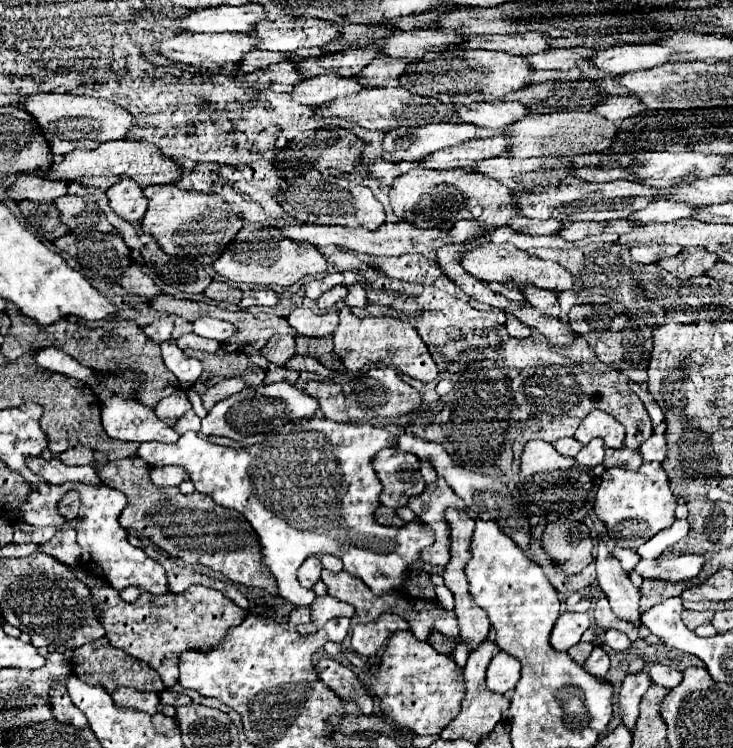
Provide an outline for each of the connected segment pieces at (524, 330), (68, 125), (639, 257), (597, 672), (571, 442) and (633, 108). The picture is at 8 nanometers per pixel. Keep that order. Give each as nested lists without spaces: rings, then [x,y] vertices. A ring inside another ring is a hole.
[[[507,312],[505,328],[507,328],[509,336],[513,336],[513,338],[527,338],[527,336],[531,334],[531,328],[529,328],[529,326],[525,326],[523,322],[519,322],[519,320],[517,320],[513,314],[509,314],[509,312]]]
[[[35,94],[25,102],[25,110],[33,114],[41,130],[45,130],[53,154],[69,154],[73,150],[93,150],[109,140],[123,140],[135,122],[135,116],[125,108],[93,96],[73,96],[73,94]]]
[[[637,246],[631,248],[631,258],[641,264],[649,262],[659,262],[667,256],[675,256],[681,252],[681,246]]]
[[[595,646],[593,652],[591,652],[591,656],[587,658],[587,662],[583,664],[583,668],[589,674],[597,676],[597,678],[605,678],[607,670],[609,670],[609,656],[605,654],[605,650],[601,646]]]
[[[561,438],[555,442],[555,448],[565,456],[575,456],[583,448],[583,444],[577,442],[575,438]]]
[[[611,96],[597,108],[597,112],[609,120],[623,120],[629,116],[637,116],[643,110],[645,104],[637,96]]]

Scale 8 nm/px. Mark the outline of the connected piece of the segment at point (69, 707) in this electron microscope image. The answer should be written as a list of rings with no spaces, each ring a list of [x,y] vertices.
[[[65,686],[53,688],[53,716],[59,722],[69,722],[69,724],[73,724],[79,730],[89,728],[85,714],[69,700],[69,694],[67,694]]]

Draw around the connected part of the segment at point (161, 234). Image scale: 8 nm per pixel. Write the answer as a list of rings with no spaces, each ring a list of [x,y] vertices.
[[[177,184],[147,186],[143,192],[149,200],[143,230],[153,234],[167,254],[191,256],[201,264],[213,264],[243,228],[243,216],[237,214],[219,194],[183,190]]]

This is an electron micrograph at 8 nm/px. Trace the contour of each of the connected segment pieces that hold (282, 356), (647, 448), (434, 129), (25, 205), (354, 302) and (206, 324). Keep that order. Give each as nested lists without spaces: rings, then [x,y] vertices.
[[[273,336],[261,348],[261,354],[277,366],[285,366],[285,362],[291,356],[295,356],[295,340],[293,340],[293,336]]]
[[[653,432],[639,448],[641,456],[645,462],[651,462],[651,460],[665,460],[665,452],[667,452],[667,442],[665,442],[665,436],[663,434],[657,434]]]
[[[441,122],[415,128],[389,130],[383,140],[383,160],[425,160],[437,150],[467,142],[477,136],[477,126],[467,122]]]
[[[21,200],[19,208],[29,224],[47,240],[57,240],[69,232],[69,228],[61,222],[61,212],[53,202],[37,204],[31,200]]]
[[[361,284],[349,286],[349,294],[345,298],[345,304],[347,306],[359,306],[359,308],[367,306],[367,296],[365,296],[365,290],[363,290]]]
[[[199,318],[195,322],[191,322],[193,332],[205,338],[213,338],[213,340],[227,340],[233,334],[233,326],[229,322],[223,320],[211,320],[211,318]]]

